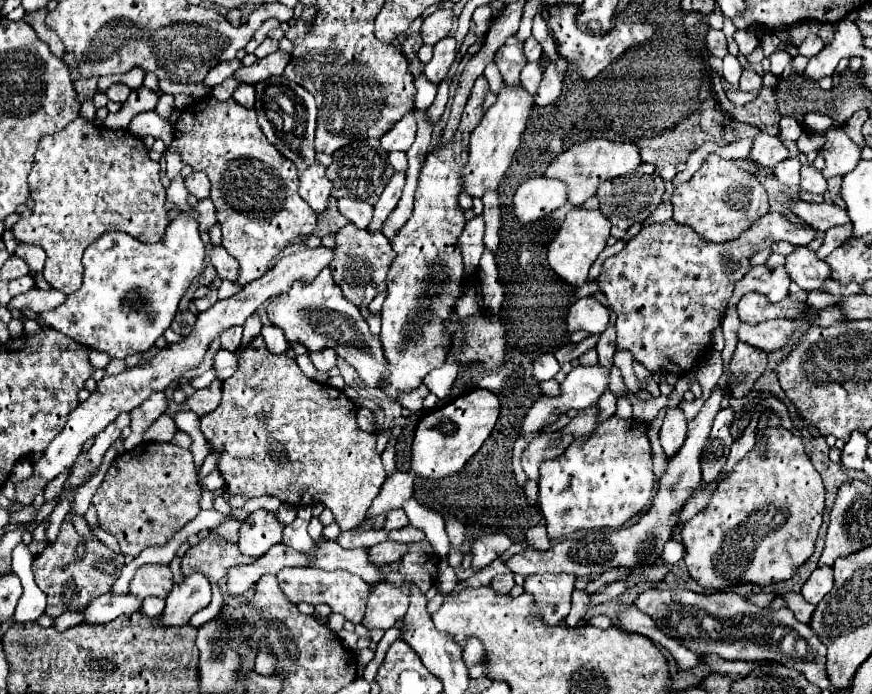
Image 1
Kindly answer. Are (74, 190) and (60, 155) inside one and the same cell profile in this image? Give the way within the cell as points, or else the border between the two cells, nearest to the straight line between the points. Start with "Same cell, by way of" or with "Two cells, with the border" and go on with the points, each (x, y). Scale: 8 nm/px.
Same cell, by way of (69, 172)

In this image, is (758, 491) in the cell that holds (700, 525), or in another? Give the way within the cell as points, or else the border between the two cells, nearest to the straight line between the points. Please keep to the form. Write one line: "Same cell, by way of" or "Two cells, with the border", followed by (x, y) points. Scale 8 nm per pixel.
Same cell, by way of (738, 507), (748, 502)

